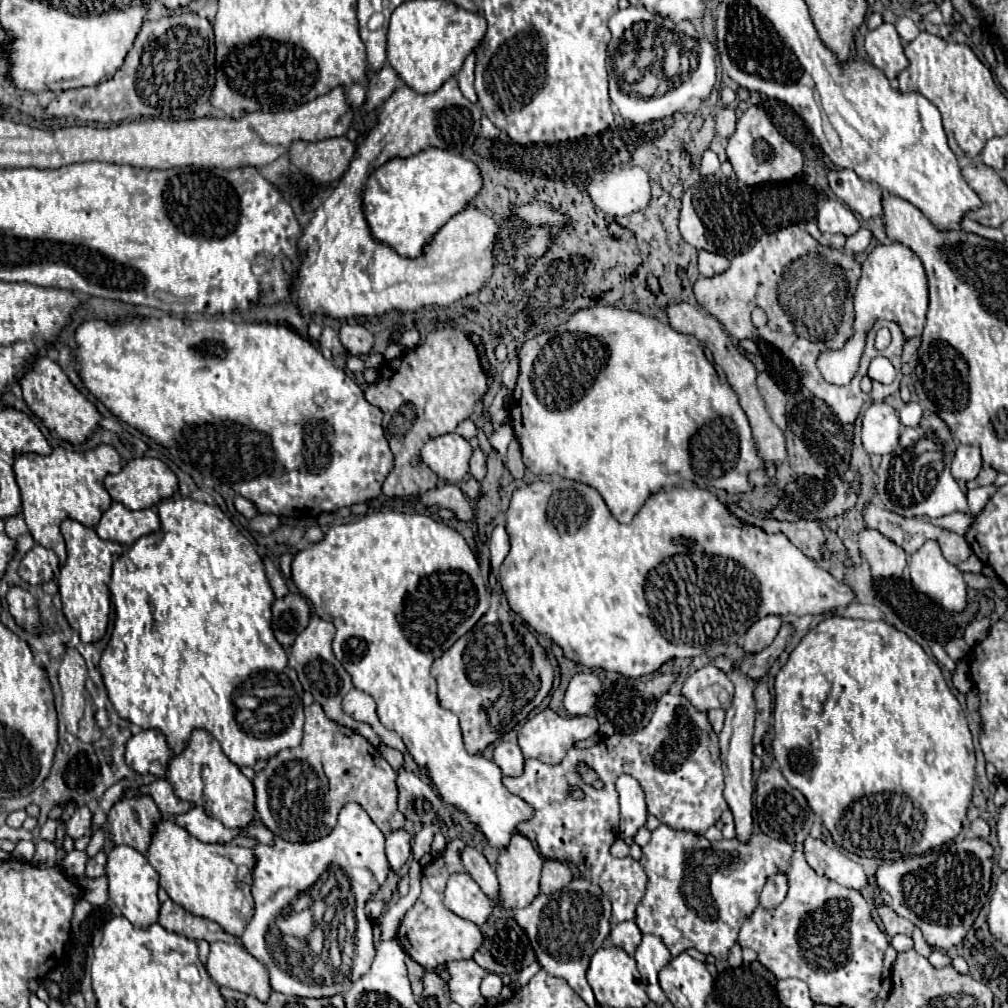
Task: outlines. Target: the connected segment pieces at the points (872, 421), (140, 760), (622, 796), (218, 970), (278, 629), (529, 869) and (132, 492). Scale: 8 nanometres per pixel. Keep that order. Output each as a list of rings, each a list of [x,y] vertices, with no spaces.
[[[871,403],[863,413],[863,447],[869,455],[887,455],[897,447],[901,421],[897,411],[887,403]]]
[[[145,729],[133,735],[127,743],[125,761],[129,767],[133,767],[139,775],[153,773],[157,777],[165,777],[169,759],[173,757],[165,735],[157,729]]]
[[[631,775],[617,777],[617,793],[621,803],[621,837],[633,839],[647,821],[645,793]]]
[[[211,943],[209,975],[217,985],[253,995],[265,1003],[271,995],[267,967],[239,943]]]
[[[289,593],[273,603],[273,631],[277,641],[289,649],[295,637],[307,627],[311,617],[309,603],[297,593]]]
[[[515,833],[509,847],[499,853],[497,859],[497,879],[499,879],[499,909],[521,909],[527,907],[537,895],[539,895],[539,877],[541,877],[541,865],[543,857],[539,851],[531,845],[527,837],[521,833]]]
[[[143,457],[143,459],[133,459],[129,461],[121,473],[115,475],[107,475],[105,477],[105,489],[109,491],[109,495],[113,497],[113,501],[123,503],[127,509],[147,509],[157,505],[161,499],[169,499],[179,491],[177,485],[177,477],[175,473],[159,459],[151,459],[151,457]]]

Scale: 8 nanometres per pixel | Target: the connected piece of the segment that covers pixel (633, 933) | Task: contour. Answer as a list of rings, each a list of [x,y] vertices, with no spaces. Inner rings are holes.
[[[625,921],[625,923],[619,923],[611,929],[611,941],[615,947],[621,947],[623,951],[627,951],[629,955],[635,953],[635,949],[639,947],[641,943],[641,931],[637,927],[635,921]]]

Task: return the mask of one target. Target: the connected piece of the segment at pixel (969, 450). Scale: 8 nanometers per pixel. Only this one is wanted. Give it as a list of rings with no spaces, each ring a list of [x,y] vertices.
[[[957,445],[951,473],[959,481],[971,481],[981,471],[981,453],[977,445]]]

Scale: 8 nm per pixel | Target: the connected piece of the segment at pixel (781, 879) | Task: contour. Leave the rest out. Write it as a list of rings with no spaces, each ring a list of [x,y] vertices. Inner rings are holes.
[[[775,873],[767,879],[761,897],[759,897],[759,905],[765,907],[767,911],[773,907],[779,907],[783,903],[787,895],[787,877],[783,873]]]

